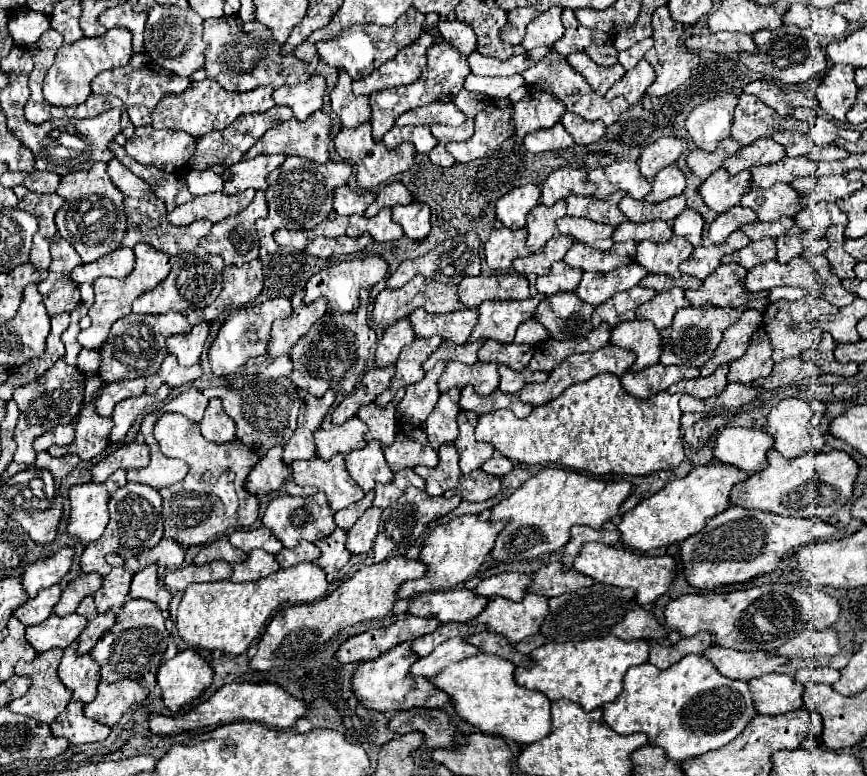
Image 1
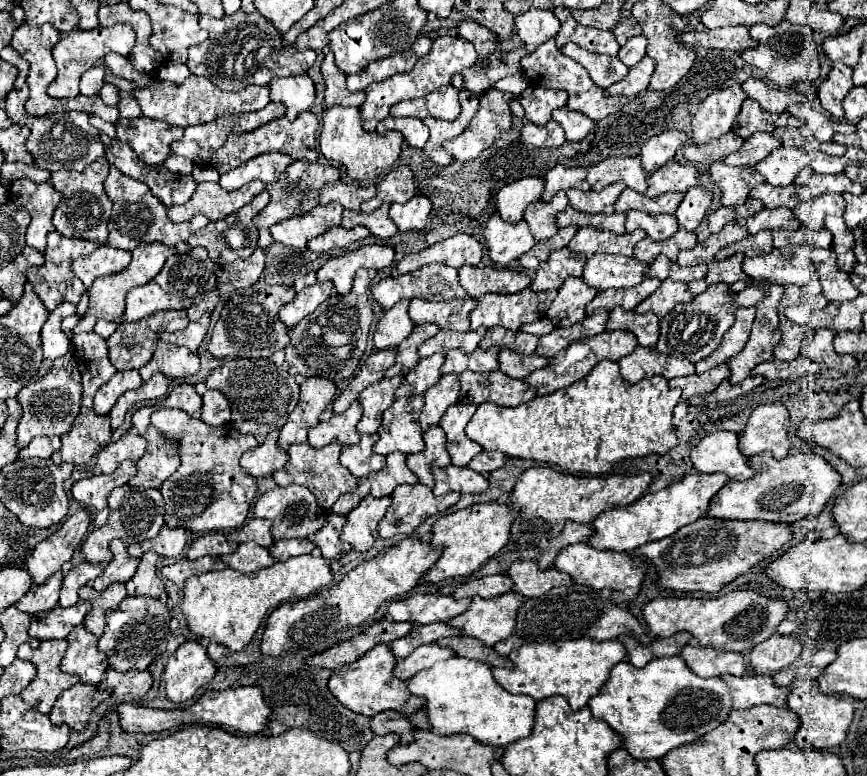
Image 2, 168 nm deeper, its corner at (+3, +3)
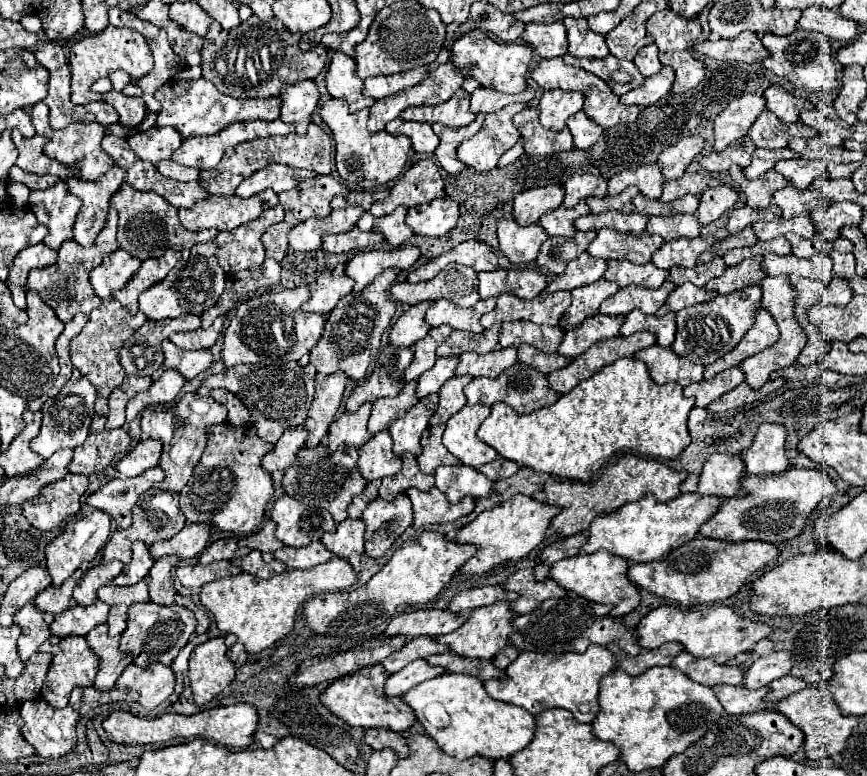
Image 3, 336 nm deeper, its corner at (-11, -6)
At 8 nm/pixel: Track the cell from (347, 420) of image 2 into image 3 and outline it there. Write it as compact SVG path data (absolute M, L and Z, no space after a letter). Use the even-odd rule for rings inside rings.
M364 403L358 411L344 413L330 425L330 433L328 433L330 453L334 453L336 447L340 447L340 445L360 447L372 437L370 431L366 429L370 409L372 409L372 403Z

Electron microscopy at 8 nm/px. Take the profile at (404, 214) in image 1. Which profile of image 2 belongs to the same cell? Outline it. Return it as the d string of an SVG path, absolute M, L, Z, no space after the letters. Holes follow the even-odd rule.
M414 196L412 200L408 200L404 204L392 204L390 206L390 220L402 232L420 230L420 228L424 228L430 210L432 210L432 204L426 196Z

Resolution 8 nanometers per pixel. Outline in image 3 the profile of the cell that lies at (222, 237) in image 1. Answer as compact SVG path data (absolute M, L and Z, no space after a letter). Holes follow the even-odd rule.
M280 205L266 209L258 219L236 227L234 231L218 233L210 243L198 245L202 255L212 255L218 259L220 267L226 275L234 275L242 269L250 269L254 265L262 265L264 261L264 247L262 247L262 233L284 219L284 209Z

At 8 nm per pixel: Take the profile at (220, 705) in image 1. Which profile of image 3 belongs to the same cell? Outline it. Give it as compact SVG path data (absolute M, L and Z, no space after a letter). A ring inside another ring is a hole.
M248 703L238 705L226 705L226 707L214 707L200 711L196 715L180 715L180 713L166 713L158 719L140 719L132 713L124 711L112 711L102 721L102 729L108 733L108 739L118 745L144 745L144 743L168 743L168 741L190 741L194 737L214 741L222 747L232 749L246 749L252 745L252 735L258 725L258 713Z

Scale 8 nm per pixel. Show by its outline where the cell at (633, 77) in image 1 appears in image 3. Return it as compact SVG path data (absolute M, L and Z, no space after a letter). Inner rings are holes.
M662 67L656 75L648 77L642 87L624 93L620 97L620 103L622 105L640 105L640 107L654 105L658 99L662 99L666 93L670 93L672 83L674 83L674 69Z

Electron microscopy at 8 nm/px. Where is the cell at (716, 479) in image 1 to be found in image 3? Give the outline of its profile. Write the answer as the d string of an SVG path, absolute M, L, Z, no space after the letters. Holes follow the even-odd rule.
M698 493L678 495L676 499L670 499L666 503L652 499L652 495L644 495L636 503L626 503L624 507L614 509L610 513L600 513L590 523L588 541L582 545L580 553L594 553L598 549L606 549L612 555L624 557L634 563L664 559L670 551L694 539L698 527L714 515L714 509L718 511L718 505L720 505L718 497Z

